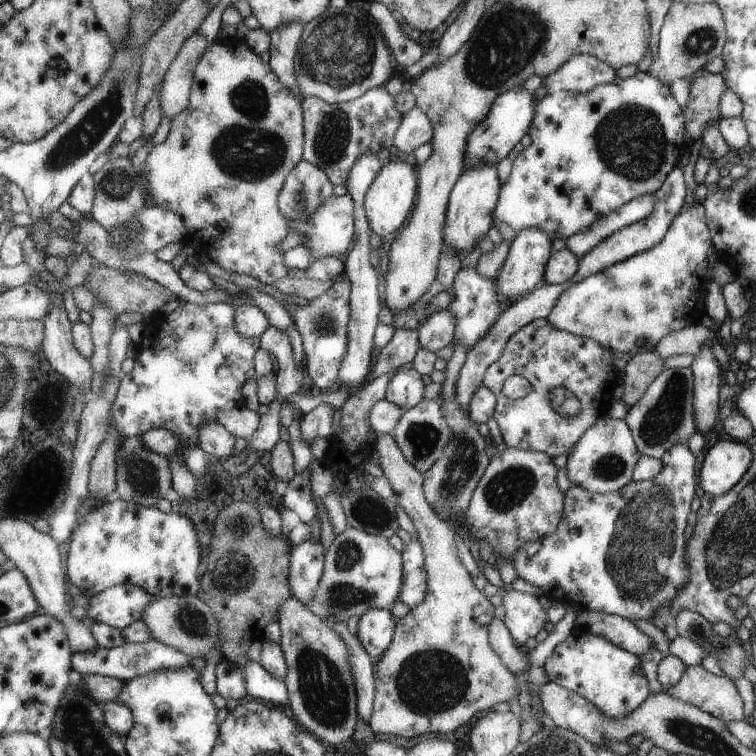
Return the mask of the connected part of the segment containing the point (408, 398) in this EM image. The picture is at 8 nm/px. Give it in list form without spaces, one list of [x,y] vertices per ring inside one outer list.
[[[411,368],[399,369],[387,382],[384,399],[401,409],[409,409],[422,400],[423,388],[427,380]]]

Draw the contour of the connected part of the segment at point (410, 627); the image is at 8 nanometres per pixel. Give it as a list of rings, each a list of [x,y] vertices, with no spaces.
[[[376,434],[374,444],[377,444],[378,465],[393,490],[391,498],[413,522],[415,536],[423,546],[427,595],[417,607],[411,608],[396,622],[392,643],[375,664],[375,690],[368,726],[375,734],[391,734],[404,737],[410,742],[429,732],[447,734],[457,732],[457,728],[465,728],[466,724],[473,724],[473,720],[477,720],[481,712],[490,712],[495,704],[516,698],[519,682],[513,674],[509,674],[509,670],[489,645],[487,624],[492,621],[494,607],[488,597],[476,588],[468,570],[460,561],[453,529],[433,513],[432,505],[425,500],[423,474],[408,464],[390,434]]]

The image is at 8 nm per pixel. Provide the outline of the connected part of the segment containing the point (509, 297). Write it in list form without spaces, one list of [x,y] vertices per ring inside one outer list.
[[[533,226],[523,228],[516,239],[511,240],[507,257],[493,278],[497,289],[500,290],[501,300],[511,304],[533,290],[533,286],[543,278],[543,268],[551,252],[549,246],[551,242],[549,242],[548,234],[541,232],[541,228],[533,228]]]

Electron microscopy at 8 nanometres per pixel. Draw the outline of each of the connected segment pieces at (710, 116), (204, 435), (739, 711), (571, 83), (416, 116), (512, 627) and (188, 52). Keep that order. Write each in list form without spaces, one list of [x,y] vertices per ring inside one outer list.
[[[704,69],[686,79],[690,88],[684,111],[685,132],[689,142],[695,143],[708,124],[721,118],[720,98],[727,90],[727,82],[720,73],[713,75]]]
[[[207,422],[204,426],[199,426],[199,436],[197,436],[197,446],[208,458],[215,457],[219,461],[235,454],[233,449],[235,436],[232,436],[216,422]]]
[[[700,665],[687,667],[679,681],[675,682],[673,686],[664,688],[663,691],[669,696],[676,697],[677,700],[687,702],[694,708],[716,717],[726,725],[745,720],[745,696],[741,696],[741,688],[737,688],[737,684],[733,684],[733,680],[729,680],[725,676],[715,676]]]
[[[575,55],[561,64],[552,75],[544,77],[547,93],[558,91],[589,92],[615,79],[611,65],[589,55]]]
[[[413,107],[404,115],[400,127],[393,136],[393,144],[397,150],[411,153],[418,146],[430,142],[433,130],[427,116],[418,107]]]
[[[511,589],[502,597],[505,609],[504,624],[517,646],[523,648],[529,637],[535,637],[547,622],[546,613],[538,598]]]
[[[198,33],[189,36],[183,42],[159,86],[160,99],[157,102],[161,118],[167,117],[171,120],[187,107],[195,66],[208,46],[205,38]]]

